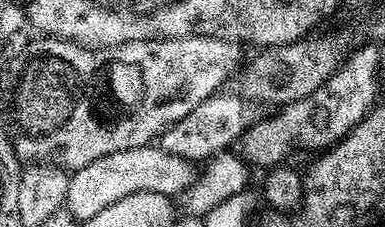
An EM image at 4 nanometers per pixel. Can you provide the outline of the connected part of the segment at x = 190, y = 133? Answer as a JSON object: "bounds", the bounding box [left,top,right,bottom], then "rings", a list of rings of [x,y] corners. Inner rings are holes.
{"bounds":[158,94,258,161],"rings":[[[224,94],[211,95],[206,101],[194,105],[194,109],[190,109],[190,113],[182,117],[182,121],[165,129],[158,140],[158,146],[168,154],[176,154],[191,161],[208,161],[221,152],[227,152],[230,147],[228,143],[235,144],[240,135],[246,133],[246,129],[250,129],[250,125],[256,122],[258,107],[238,94]]]}

